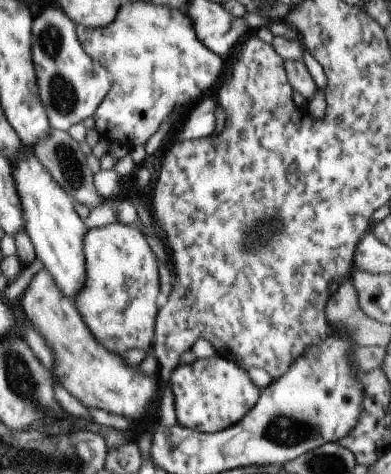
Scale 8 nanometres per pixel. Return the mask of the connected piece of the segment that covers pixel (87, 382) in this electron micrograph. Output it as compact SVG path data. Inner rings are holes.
M39 270L31 277L21 294L21 309L29 319L30 326L51 348L54 356L52 373L71 397L75 397L86 408L104 409L121 415L127 421L137 421L143 417L156 388L155 376L143 375L137 366L123 365L120 356L99 345L83 323L74 299L65 297L58 290L47 270Z

